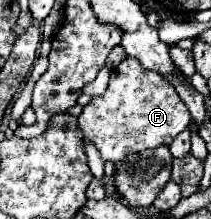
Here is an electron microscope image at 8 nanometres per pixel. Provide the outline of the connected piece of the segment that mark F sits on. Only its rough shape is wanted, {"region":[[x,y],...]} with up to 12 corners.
{"region":[[124,58],[78,116],[104,160],[170,142],[190,152],[188,108]]}

